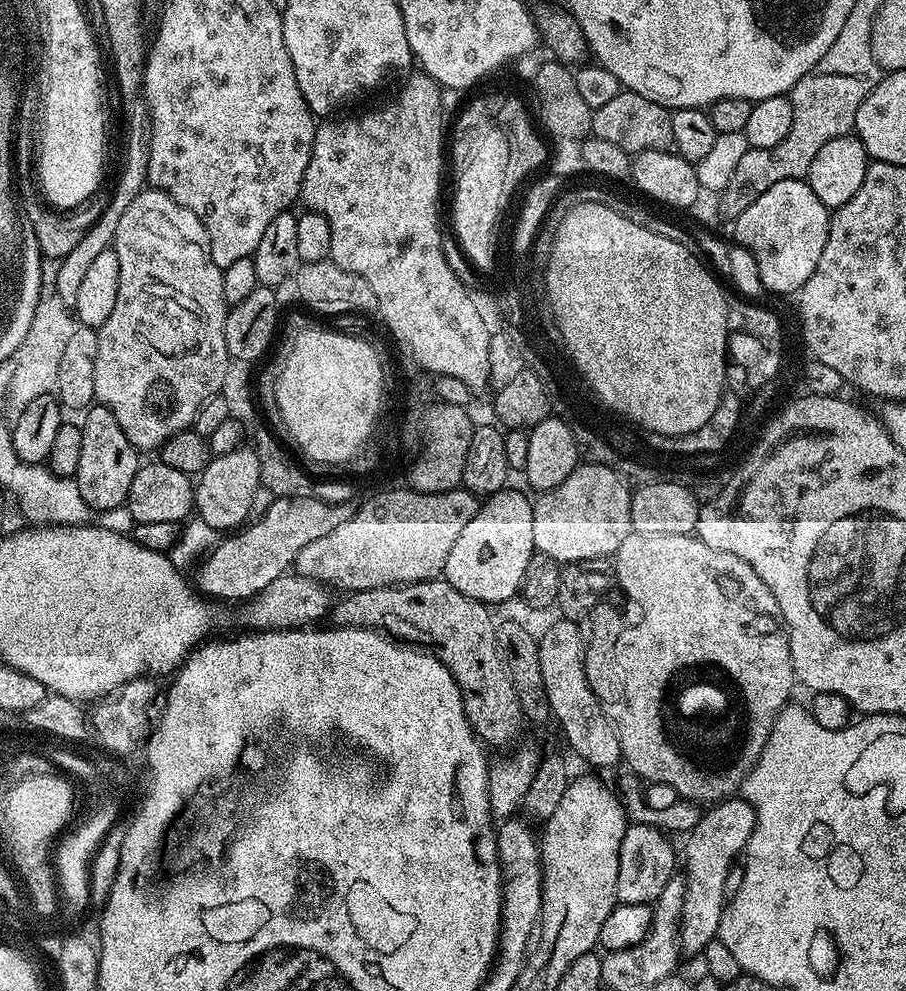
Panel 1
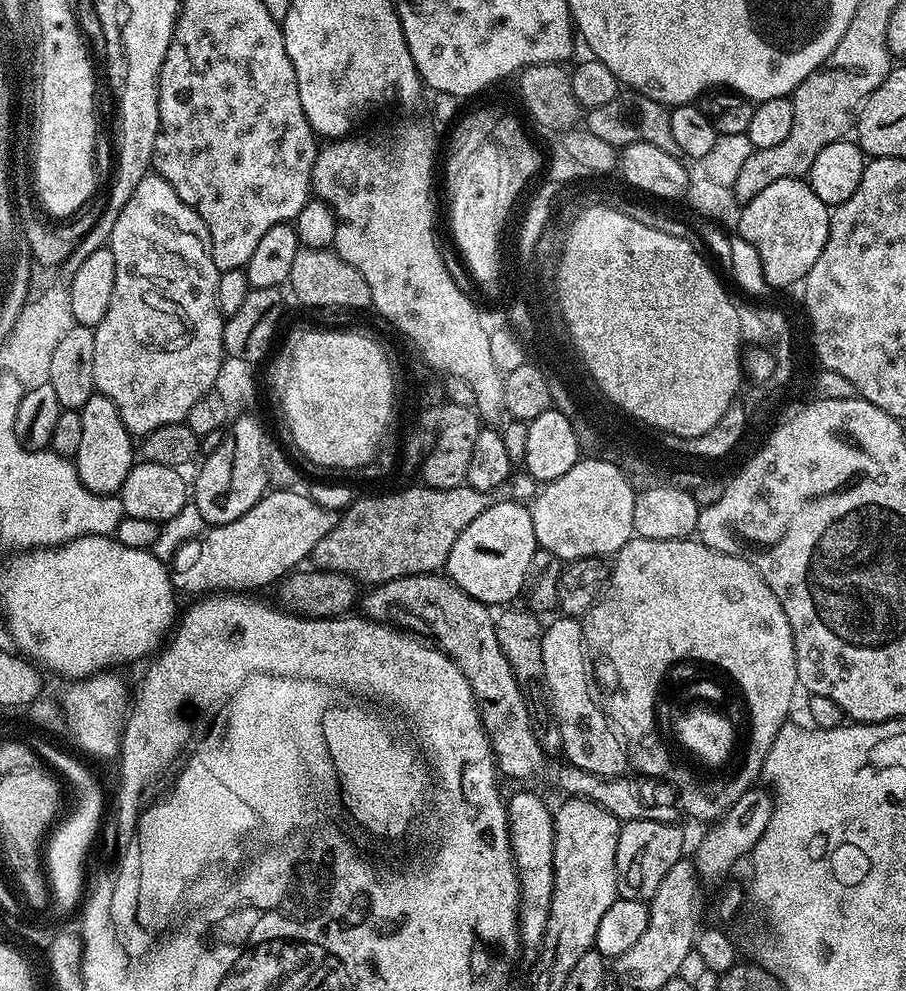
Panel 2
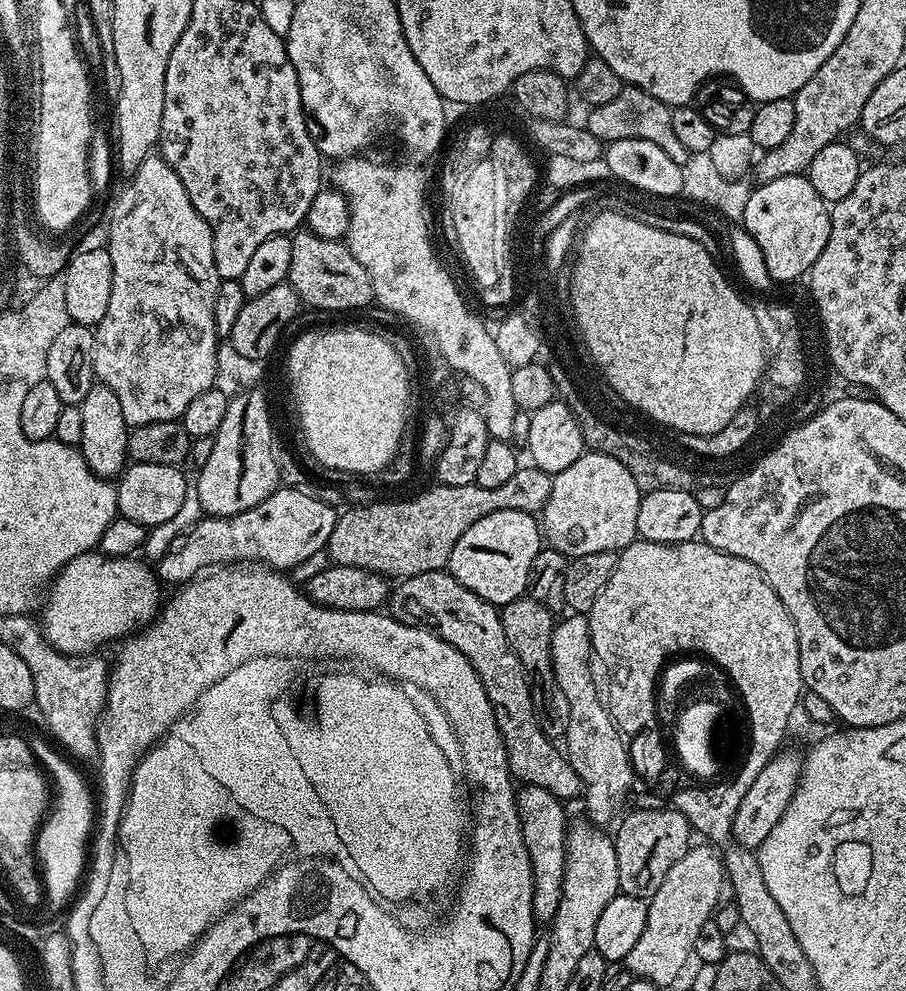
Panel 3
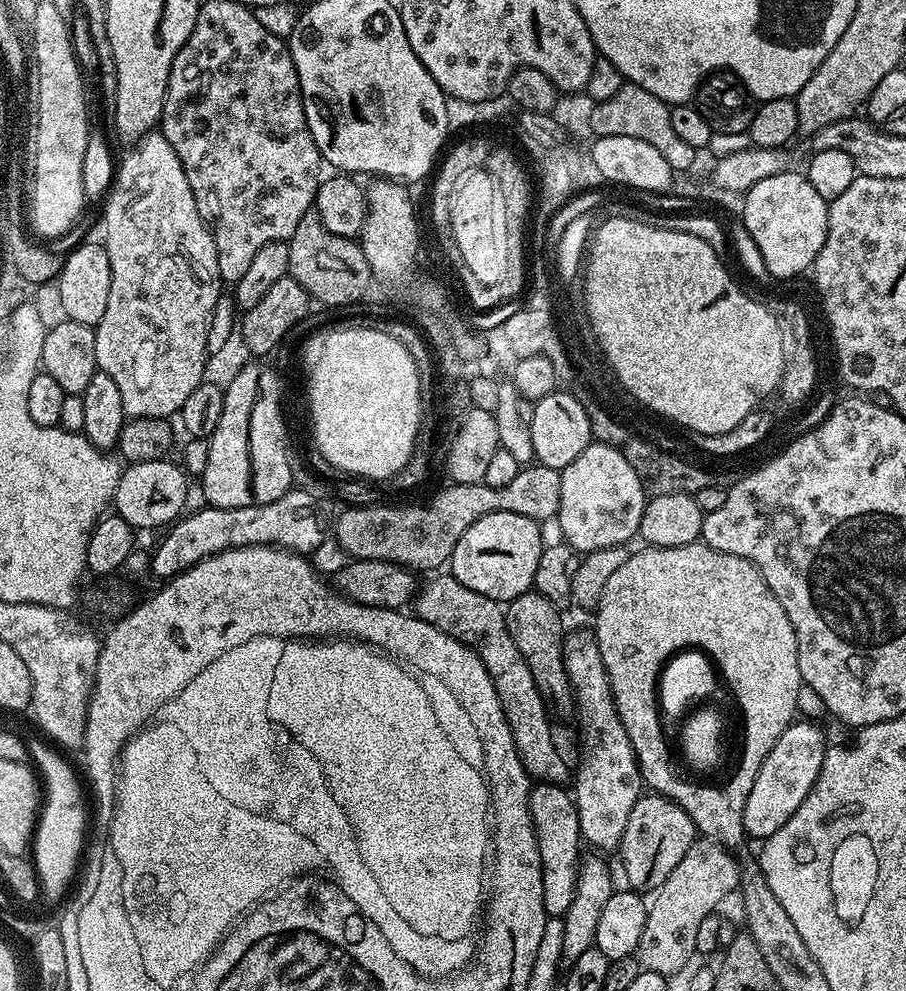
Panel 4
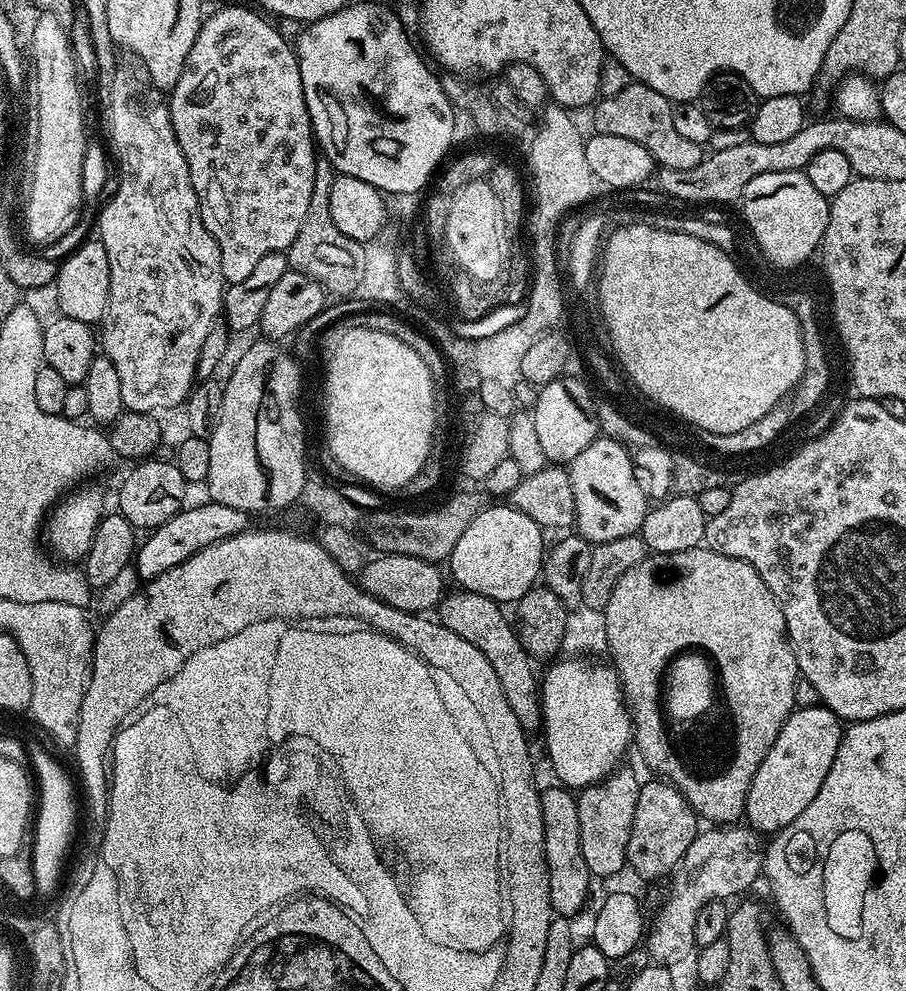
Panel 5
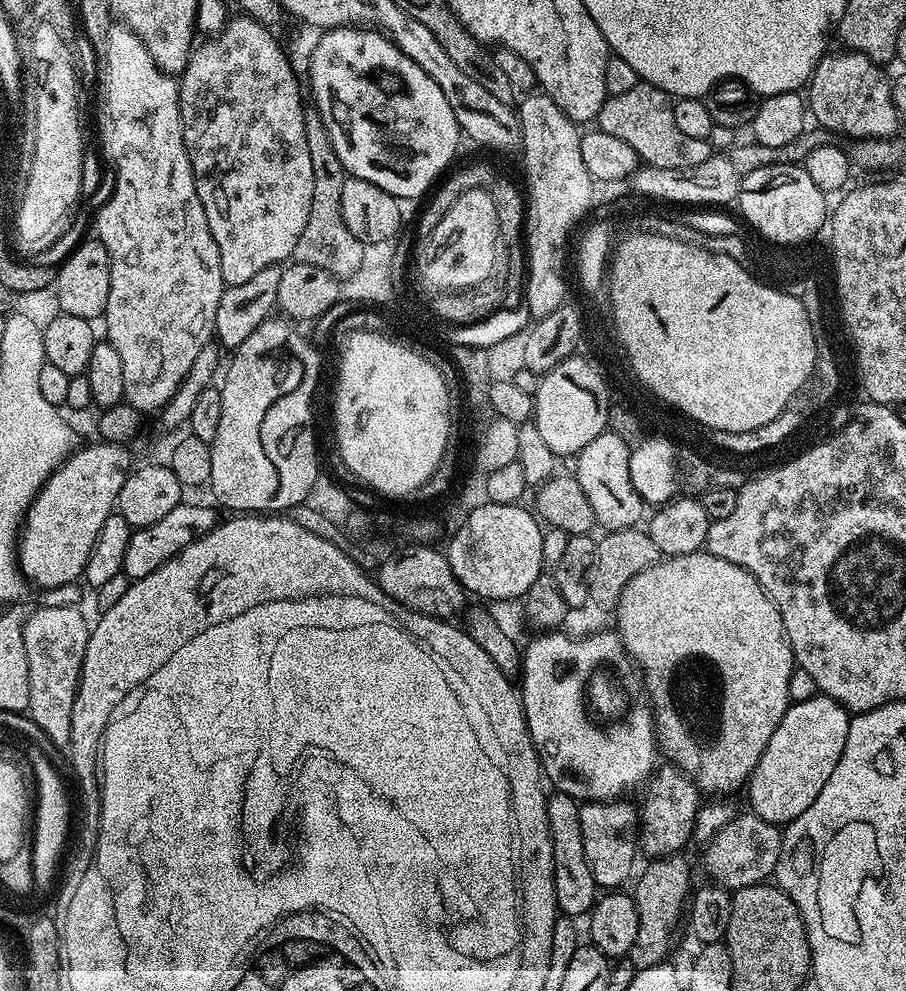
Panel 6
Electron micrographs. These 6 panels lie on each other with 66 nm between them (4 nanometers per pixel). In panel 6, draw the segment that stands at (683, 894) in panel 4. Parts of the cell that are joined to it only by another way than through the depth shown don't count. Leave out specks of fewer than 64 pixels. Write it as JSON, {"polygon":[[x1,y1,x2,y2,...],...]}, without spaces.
{"polygon":[[744,810,741,816,740,813,733,815,732,820,726,822,726,826,719,828,716,835,707,841,705,848,708,848,704,852,704,868,708,871,707,879,729,890,745,888,765,883,775,873,778,858,782,854,782,832,777,825,758,818,750,810]]}

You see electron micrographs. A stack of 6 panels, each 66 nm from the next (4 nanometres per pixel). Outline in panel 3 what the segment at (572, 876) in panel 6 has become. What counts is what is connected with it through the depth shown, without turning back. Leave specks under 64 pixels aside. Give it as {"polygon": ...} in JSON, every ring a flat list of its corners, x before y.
{"polygon":[[523,785,517,791,516,805,522,826,522,838,526,842,526,850,530,854,534,874,536,891,534,914,537,921,548,922,558,910,558,902,562,902,562,878,566,874,566,838,570,817,564,813,565,801,550,794,550,790,542,790,542,786]]}

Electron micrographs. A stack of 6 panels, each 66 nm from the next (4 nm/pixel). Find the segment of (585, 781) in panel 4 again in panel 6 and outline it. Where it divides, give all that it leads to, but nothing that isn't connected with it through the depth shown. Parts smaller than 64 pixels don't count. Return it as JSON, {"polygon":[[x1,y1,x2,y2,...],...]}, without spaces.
{"polygon":[[621,798,580,804,582,846,586,850,586,862,590,862,590,874,594,874,597,889,616,890,624,886,628,879,633,879,636,852,638,856,638,812,628,802]]}

